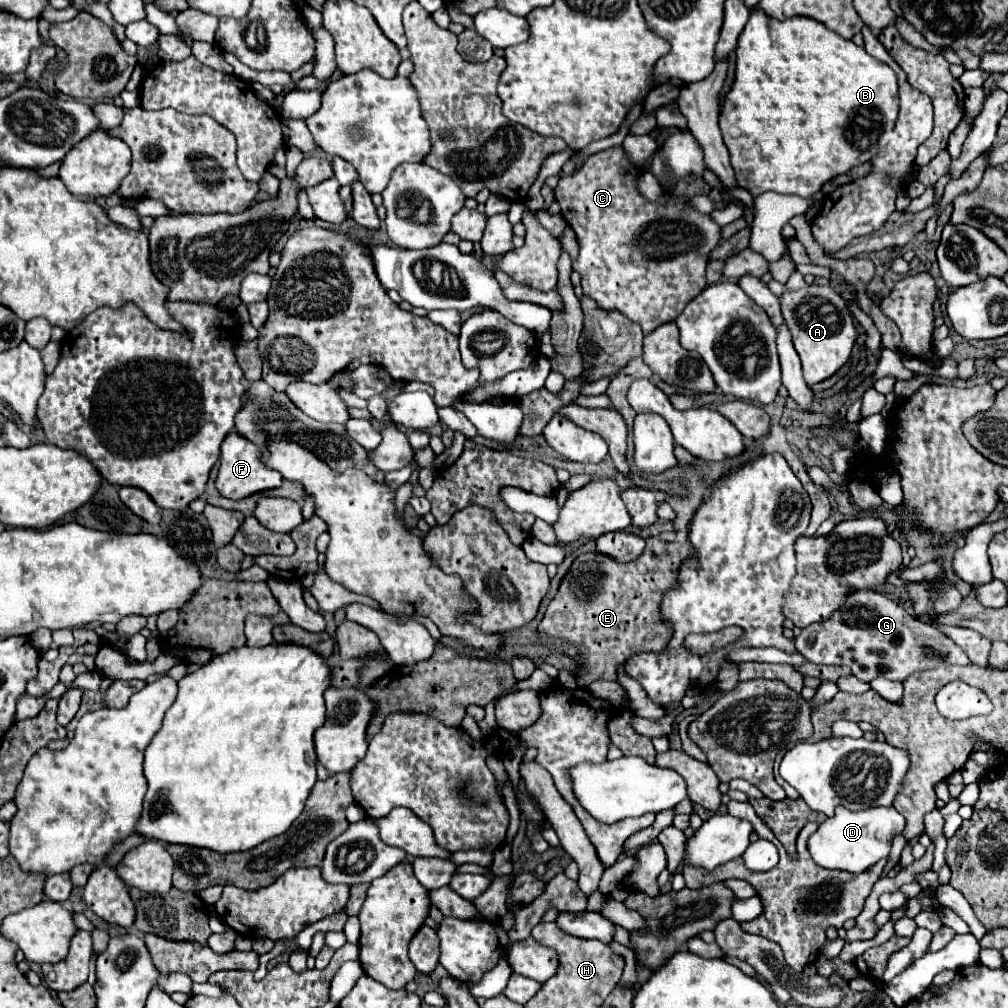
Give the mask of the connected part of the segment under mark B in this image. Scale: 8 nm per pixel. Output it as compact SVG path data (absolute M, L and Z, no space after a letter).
M754 8L750 14L750 20L744 28L744 32L738 38L738 48L736 48L736 78L726 94L726 104L720 114L720 130L724 136L724 144L730 150L730 160L736 172L738 186L746 188L750 194L762 194L762 192L778 192L778 194L796 194L802 198L810 198L816 194L826 182L830 182L834 176L848 172L850 168L868 162L874 158L890 140L894 122L898 116L898 84L896 84L896 74L894 70L870 56L862 46L856 46L852 40L846 40L832 30L828 30L822 22L806 16L792 16L788 20L776 20L762 12L762 8Z

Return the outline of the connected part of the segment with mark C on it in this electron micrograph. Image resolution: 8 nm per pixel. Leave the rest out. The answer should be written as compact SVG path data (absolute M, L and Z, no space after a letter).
M616 146L586 158L586 162L572 174L560 176L554 192L564 220L576 232L580 254L574 260L572 270L582 276L584 294L596 300L600 308L620 310L632 322L640 324L644 334L650 334L654 328L676 320L690 298L706 288L706 262L710 250L720 242L720 226L716 226L708 214L704 216L692 210L688 202L672 200L672 204L668 202L664 206L662 200L648 202L642 198L636 190L636 178L642 170L648 170L646 162L634 166L622 152L622 146Z

